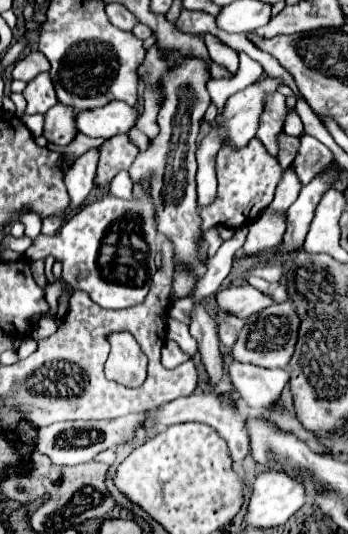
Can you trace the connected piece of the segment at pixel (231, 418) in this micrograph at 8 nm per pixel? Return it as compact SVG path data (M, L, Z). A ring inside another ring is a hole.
M200 391L200 393L192 393L188 397L178 397L174 401L168 401L162 407L150 411L148 417L146 417L146 421L142 423L142 429L150 429L150 427L170 427L170 425L186 423L186 421L206 423L206 425L214 427L228 441L230 459L234 463L240 463L240 461L244 461L244 457L248 457L246 429L242 429L244 417L238 413L238 409L234 409L234 401L222 401L222 397L214 397L214 393L210 393L210 391Z

